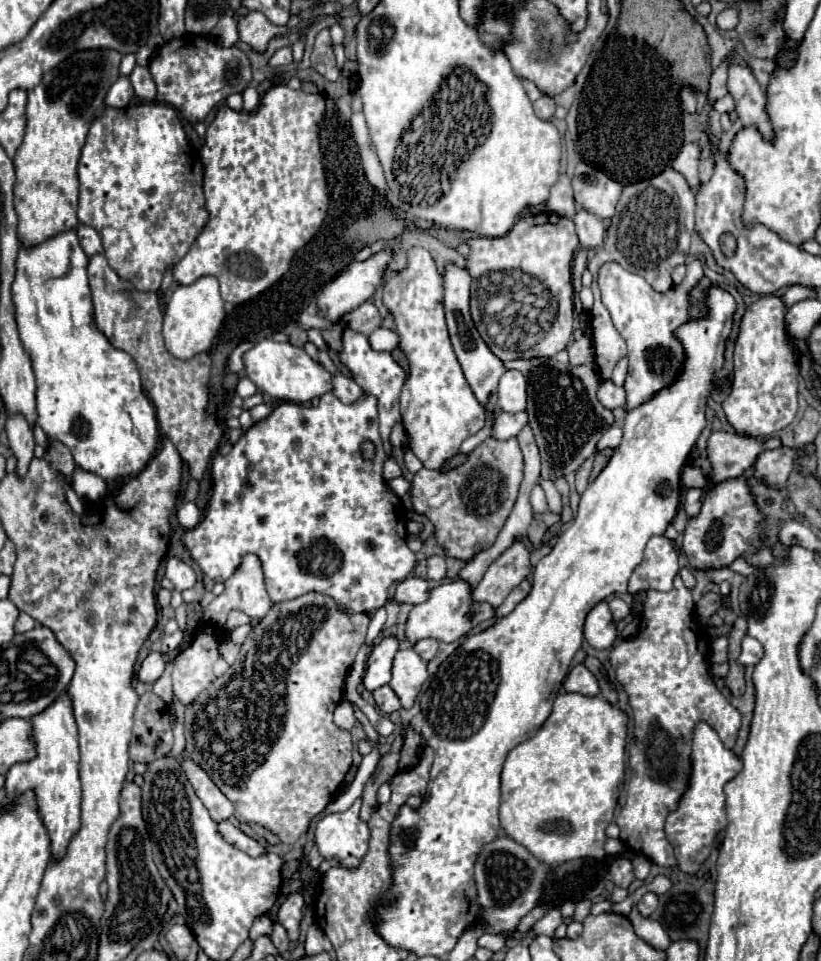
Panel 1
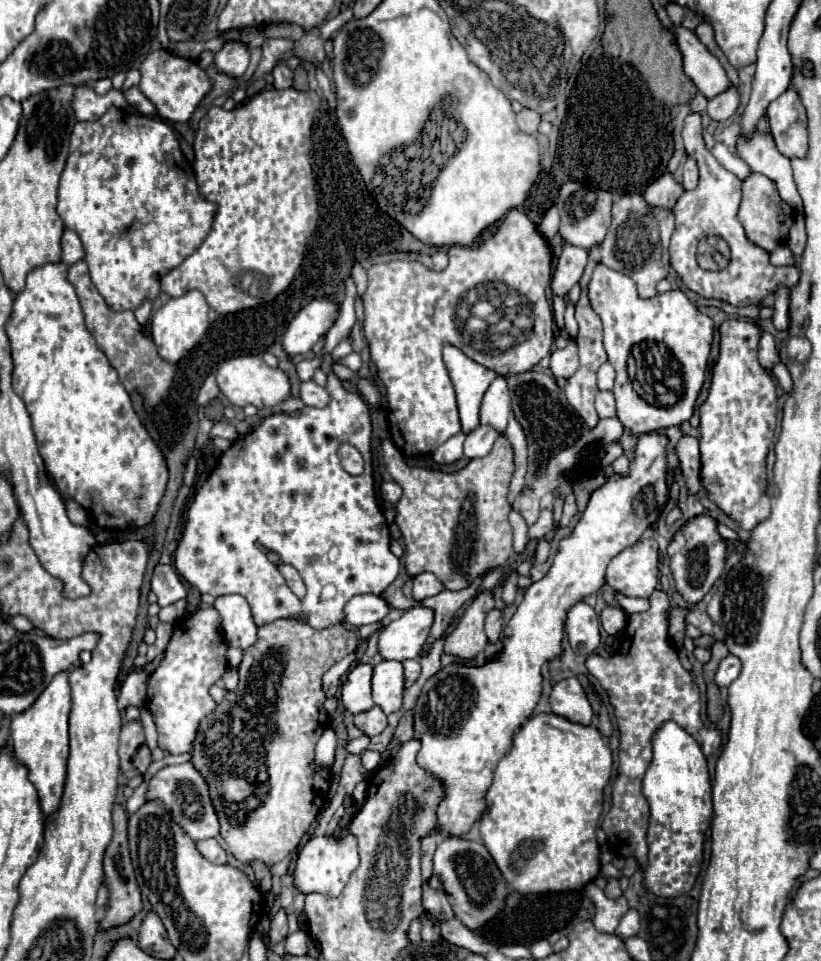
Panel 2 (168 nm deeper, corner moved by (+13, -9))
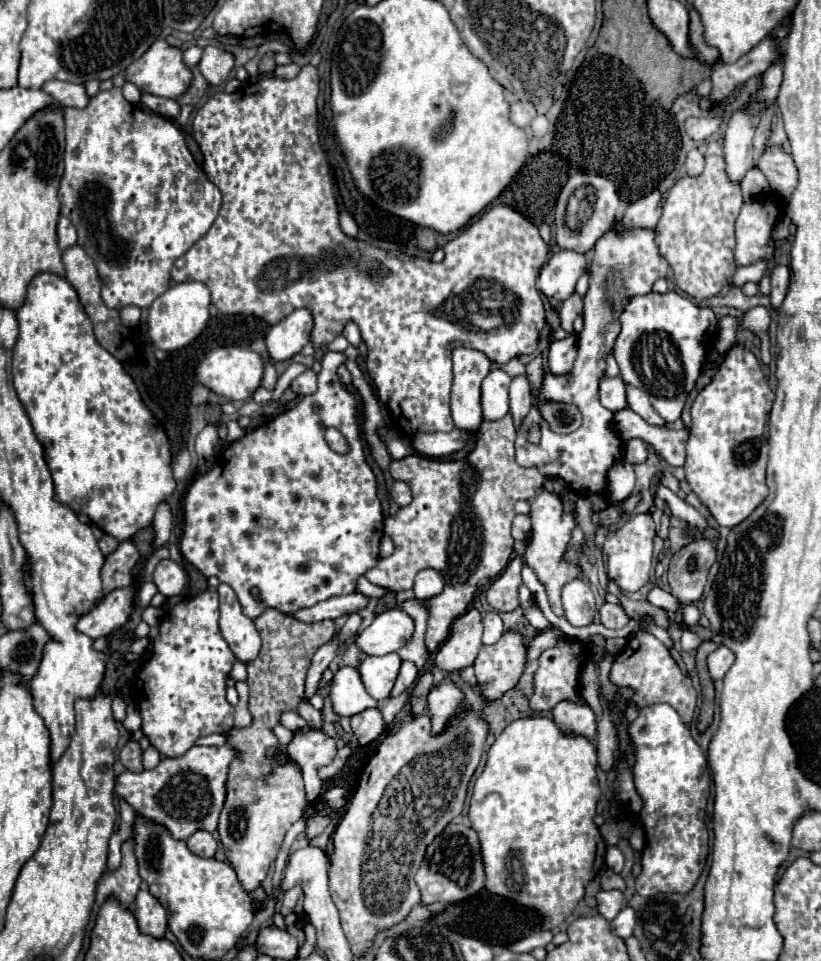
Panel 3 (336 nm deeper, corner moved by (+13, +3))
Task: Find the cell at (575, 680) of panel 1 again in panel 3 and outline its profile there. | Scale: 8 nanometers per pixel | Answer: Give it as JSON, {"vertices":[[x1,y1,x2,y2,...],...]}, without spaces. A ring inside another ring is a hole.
{"vertices":[[560,702,554,712,554,722,564,736,584,736,590,742,596,738,596,722,590,706,578,706,574,702]]}

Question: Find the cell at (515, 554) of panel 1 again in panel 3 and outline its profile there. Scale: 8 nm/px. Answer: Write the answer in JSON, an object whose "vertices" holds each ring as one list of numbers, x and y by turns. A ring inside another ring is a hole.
{"vertices":[[470,608,460,616,450,630,448,640,436,652,436,666,446,674,462,672,472,666,482,646,482,616,476,608]]}

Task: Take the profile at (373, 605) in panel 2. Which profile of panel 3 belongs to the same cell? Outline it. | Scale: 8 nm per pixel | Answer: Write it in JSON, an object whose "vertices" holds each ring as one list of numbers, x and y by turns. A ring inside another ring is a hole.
{"vertices":[[352,592,346,596,334,596,326,602,318,602,316,606,296,610,296,614,290,614,292,618,300,622,320,622,320,620,336,620,344,614,352,614,362,610,368,604,368,598,360,592]]}

